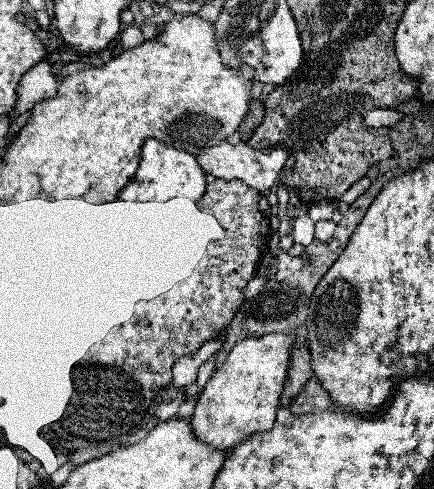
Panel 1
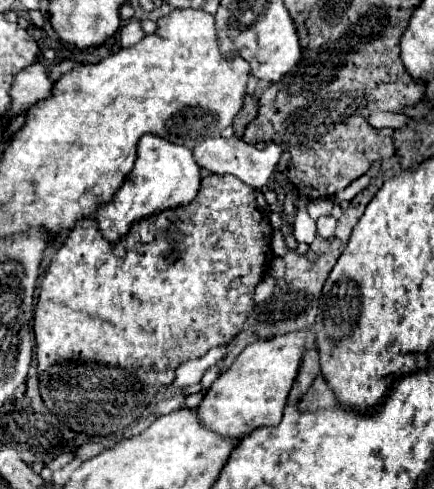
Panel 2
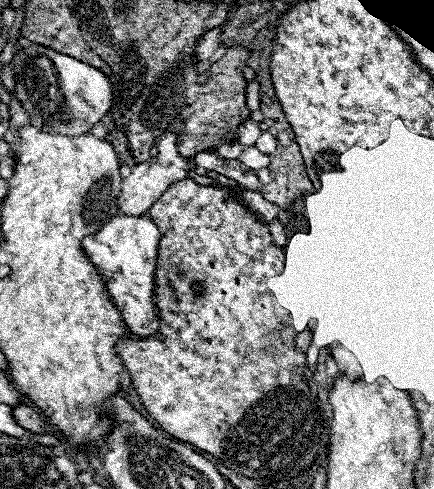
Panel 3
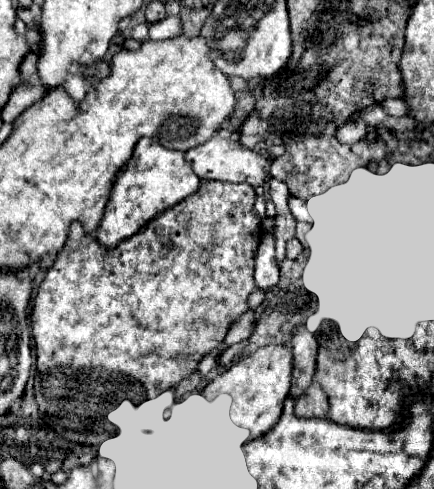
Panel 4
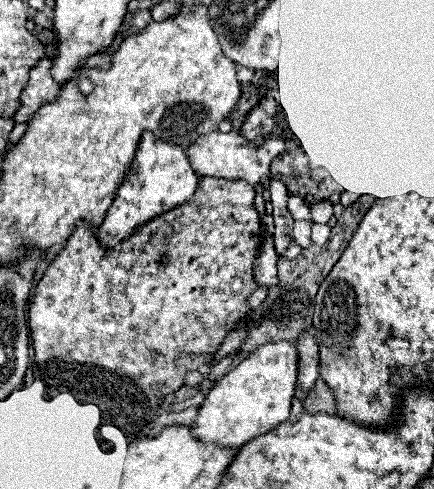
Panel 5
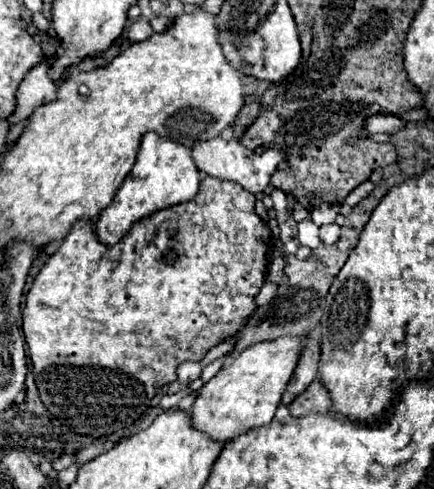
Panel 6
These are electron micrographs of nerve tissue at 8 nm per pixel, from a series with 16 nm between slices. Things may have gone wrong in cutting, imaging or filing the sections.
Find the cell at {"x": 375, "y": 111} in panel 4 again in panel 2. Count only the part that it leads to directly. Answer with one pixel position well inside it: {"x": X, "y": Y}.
{"x": 376, "y": 120}

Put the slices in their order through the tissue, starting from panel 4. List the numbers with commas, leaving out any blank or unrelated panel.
4, 5, 3, 6, 1, 2

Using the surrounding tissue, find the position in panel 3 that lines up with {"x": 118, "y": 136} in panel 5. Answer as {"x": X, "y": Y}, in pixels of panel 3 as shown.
{"x": 65, "y": 270}

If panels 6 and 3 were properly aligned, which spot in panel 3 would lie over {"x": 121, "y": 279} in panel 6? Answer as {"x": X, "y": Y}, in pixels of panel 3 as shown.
{"x": 191, "y": 337}

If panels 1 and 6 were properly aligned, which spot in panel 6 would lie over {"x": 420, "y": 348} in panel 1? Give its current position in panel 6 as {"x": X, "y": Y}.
{"x": 426, "y": 345}

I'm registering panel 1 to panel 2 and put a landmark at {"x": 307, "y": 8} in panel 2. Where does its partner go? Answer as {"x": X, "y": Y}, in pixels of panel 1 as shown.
{"x": 310, "y": 9}

